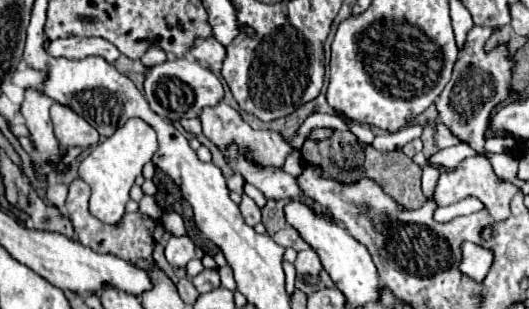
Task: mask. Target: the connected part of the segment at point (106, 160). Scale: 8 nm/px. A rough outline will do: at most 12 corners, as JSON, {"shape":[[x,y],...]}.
{"shape":[[130,119],[80,163],[90,213],[124,215],[128,191],[158,149],[156,133]]}

